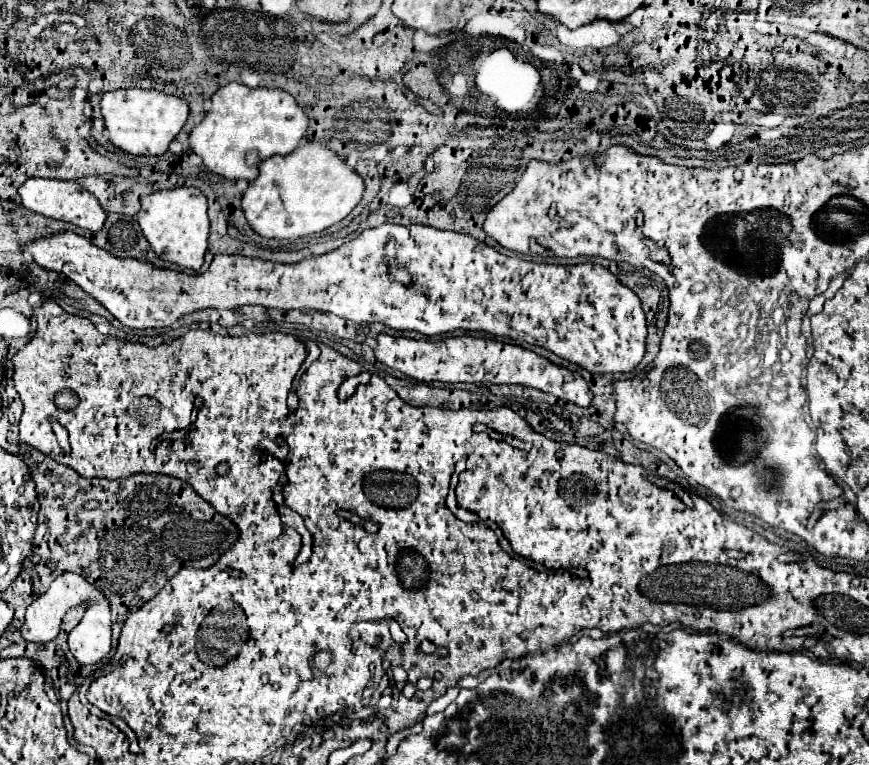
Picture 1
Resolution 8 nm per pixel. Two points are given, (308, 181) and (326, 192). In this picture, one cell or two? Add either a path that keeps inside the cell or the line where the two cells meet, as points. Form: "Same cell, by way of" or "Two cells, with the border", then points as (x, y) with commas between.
Same cell, by way of (320, 182)

